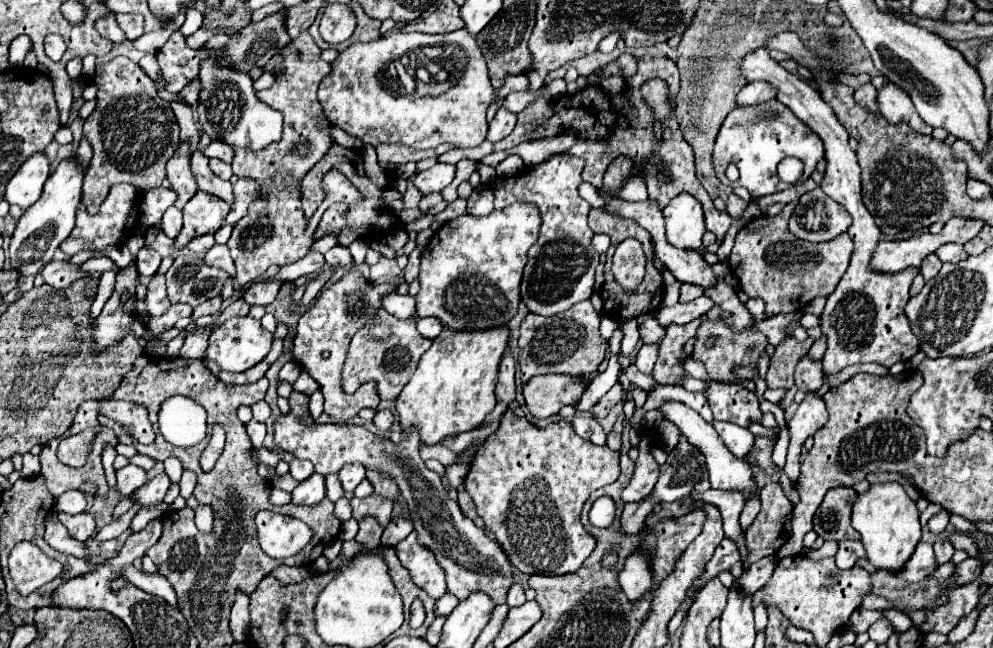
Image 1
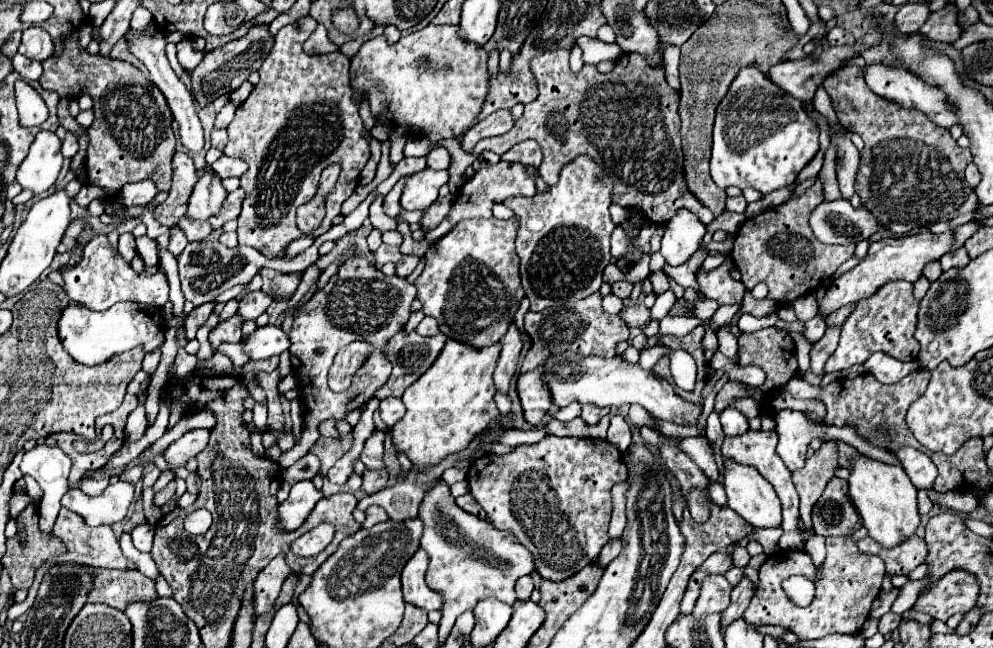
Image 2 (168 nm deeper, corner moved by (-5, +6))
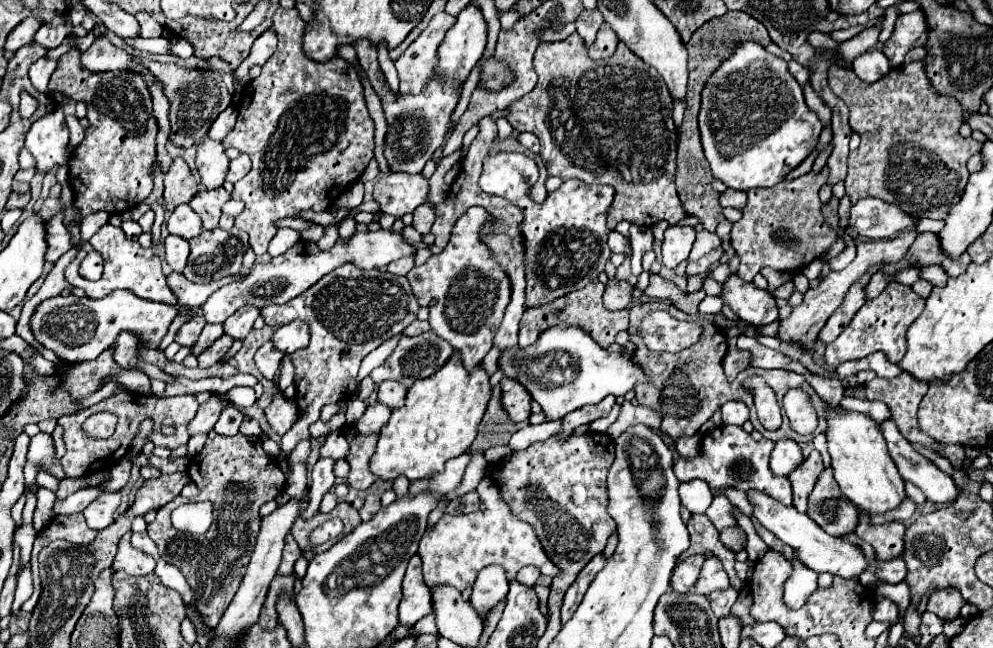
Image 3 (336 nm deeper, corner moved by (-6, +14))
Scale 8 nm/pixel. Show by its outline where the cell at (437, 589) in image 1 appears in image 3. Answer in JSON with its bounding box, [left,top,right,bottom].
[400,555,432,625]

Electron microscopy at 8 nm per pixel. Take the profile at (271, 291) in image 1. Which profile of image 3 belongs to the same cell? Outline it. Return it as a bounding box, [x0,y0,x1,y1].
[224,305,260,339]

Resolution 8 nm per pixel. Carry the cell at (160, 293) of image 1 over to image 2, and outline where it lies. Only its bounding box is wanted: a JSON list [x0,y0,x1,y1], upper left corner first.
[63,235,169,309]

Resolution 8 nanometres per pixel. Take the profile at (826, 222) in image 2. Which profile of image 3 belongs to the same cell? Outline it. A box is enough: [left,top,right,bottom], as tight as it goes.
[848,197,918,239]

